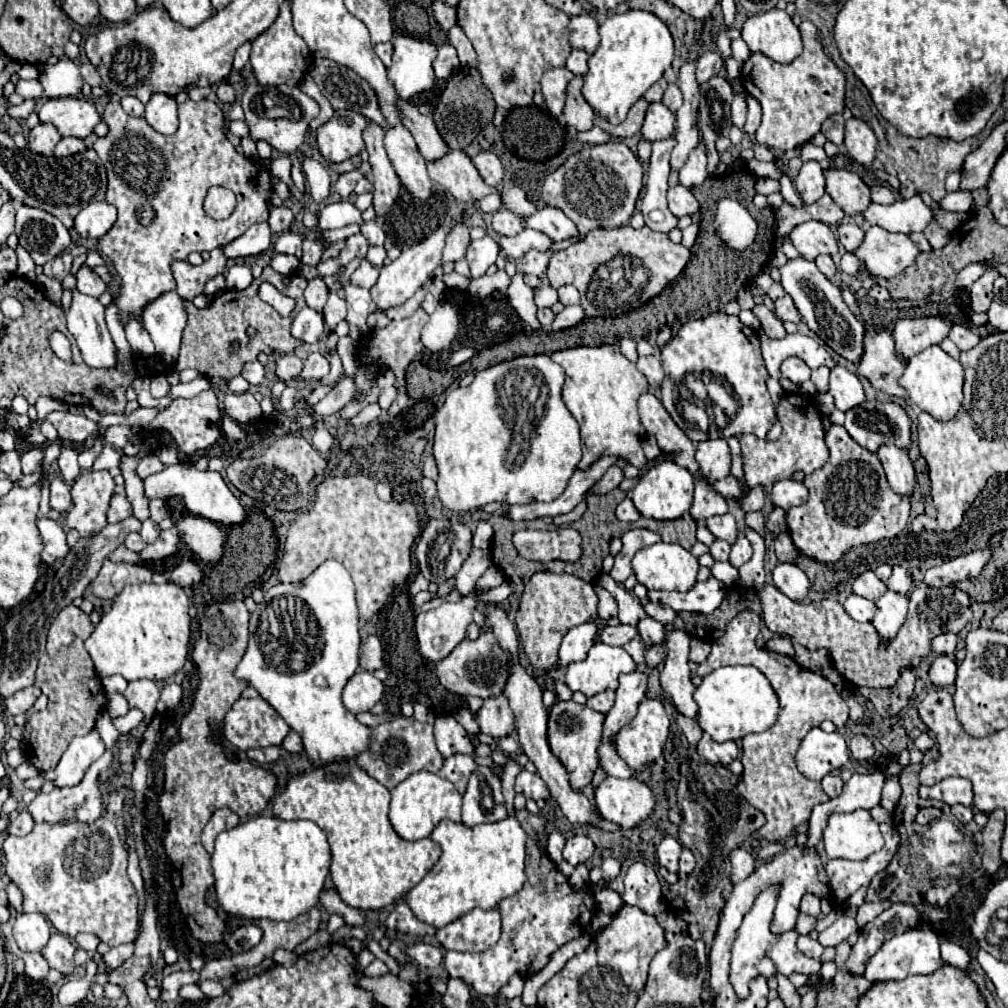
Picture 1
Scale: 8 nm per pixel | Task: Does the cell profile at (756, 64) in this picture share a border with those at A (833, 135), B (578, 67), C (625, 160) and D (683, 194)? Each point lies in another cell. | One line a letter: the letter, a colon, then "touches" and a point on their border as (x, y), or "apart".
A: touches (827, 118)
B: apart
C: apart
D: apart

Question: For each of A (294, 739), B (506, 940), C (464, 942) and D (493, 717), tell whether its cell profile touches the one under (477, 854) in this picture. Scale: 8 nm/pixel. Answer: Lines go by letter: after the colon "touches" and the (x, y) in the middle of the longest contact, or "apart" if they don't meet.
A: apart
B: touches (524, 862)
C: touches (465, 914)
D: apart

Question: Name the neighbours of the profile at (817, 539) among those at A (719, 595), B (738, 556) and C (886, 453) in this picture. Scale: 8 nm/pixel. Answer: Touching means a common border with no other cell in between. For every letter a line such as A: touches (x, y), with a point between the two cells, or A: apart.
A: apart
B: apart
C: touches (887, 479)

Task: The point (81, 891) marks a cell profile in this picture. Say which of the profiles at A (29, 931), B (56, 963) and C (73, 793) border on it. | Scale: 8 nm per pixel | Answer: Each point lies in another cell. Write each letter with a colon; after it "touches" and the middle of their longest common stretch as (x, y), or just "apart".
A: touches (41, 914)
B: touches (62, 934)
C: touches (69, 821)

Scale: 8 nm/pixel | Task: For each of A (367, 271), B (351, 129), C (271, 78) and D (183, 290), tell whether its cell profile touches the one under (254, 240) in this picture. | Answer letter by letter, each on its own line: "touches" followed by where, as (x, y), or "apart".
A: apart
B: apart
C: apart
D: touches (224, 254)

